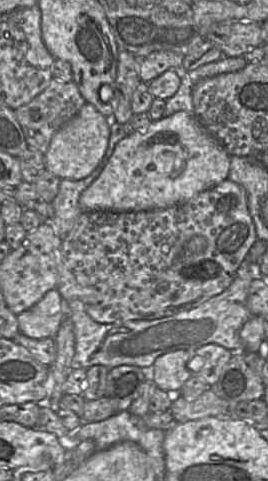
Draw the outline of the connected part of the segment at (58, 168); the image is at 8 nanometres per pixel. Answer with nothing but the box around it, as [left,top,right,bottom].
[44,103,109,179]

